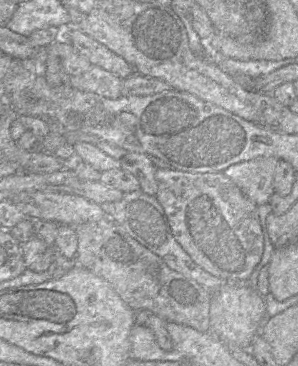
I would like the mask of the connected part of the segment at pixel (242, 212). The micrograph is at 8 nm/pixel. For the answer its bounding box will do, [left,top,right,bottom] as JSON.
[156,168,265,282]

